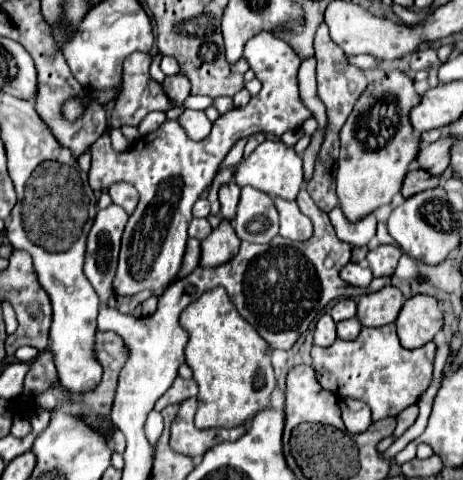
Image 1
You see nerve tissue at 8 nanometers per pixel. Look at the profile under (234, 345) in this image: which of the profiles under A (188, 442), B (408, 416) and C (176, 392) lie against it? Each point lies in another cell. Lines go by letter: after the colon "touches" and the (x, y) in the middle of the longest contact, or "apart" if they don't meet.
A: touches (211, 427)
B: apart
C: touches (196, 386)

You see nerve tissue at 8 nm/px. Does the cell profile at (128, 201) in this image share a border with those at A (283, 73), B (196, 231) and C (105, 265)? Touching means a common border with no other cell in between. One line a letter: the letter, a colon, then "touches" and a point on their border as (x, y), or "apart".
A: touches (133, 187)
B: apart
C: touches (121, 207)

